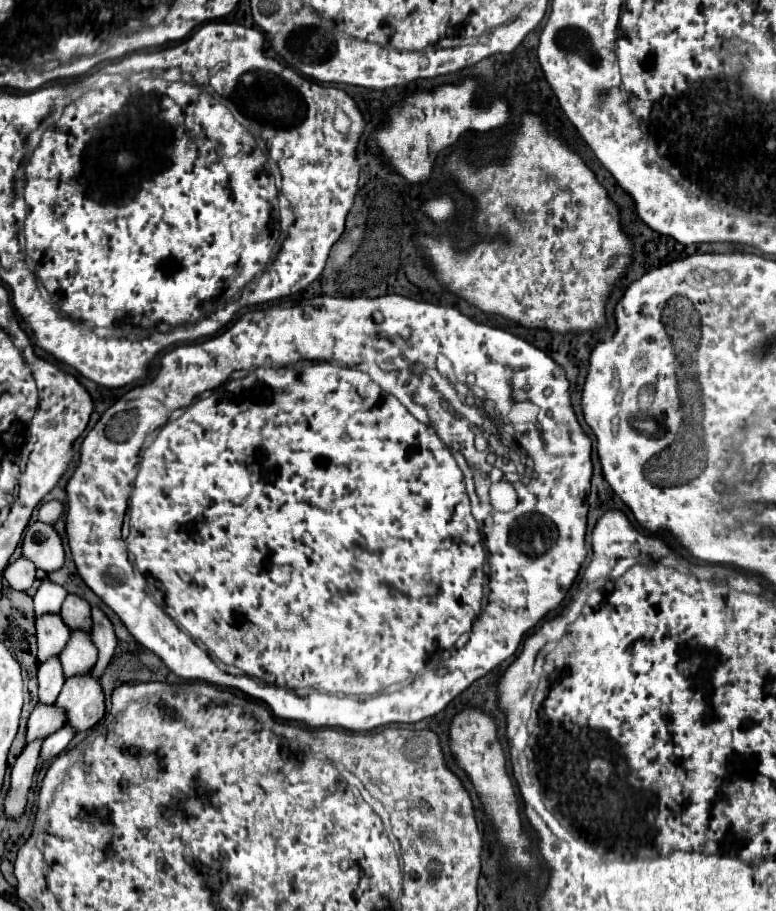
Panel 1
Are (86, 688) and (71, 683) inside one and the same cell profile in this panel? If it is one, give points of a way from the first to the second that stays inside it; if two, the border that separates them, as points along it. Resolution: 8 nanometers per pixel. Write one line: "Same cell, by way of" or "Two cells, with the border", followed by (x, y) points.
Same cell, by way of (83, 696)

